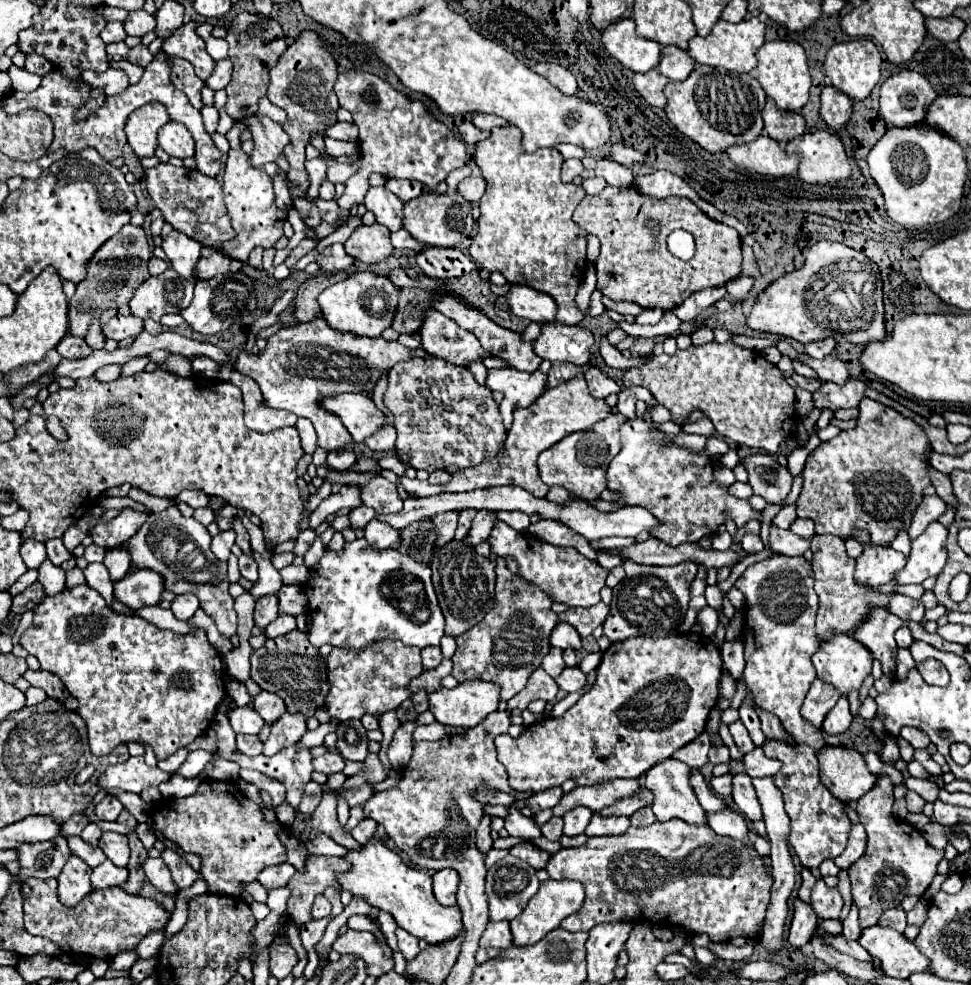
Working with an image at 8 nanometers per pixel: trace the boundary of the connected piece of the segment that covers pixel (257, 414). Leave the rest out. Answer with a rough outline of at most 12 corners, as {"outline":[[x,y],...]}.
{"outline":[[222,366],[220,380],[242,390],[250,430],[272,432],[296,426],[296,416],[264,408],[258,384]]}

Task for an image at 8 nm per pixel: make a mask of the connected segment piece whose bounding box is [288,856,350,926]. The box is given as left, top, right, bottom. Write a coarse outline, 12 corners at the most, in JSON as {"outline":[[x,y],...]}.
{"outline":[[308,856],[288,888],[288,916],[310,922],[314,896],[330,886],[350,864],[336,856]]}

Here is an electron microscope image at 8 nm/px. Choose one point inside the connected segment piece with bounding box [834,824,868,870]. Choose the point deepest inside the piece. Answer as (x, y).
(856, 847)

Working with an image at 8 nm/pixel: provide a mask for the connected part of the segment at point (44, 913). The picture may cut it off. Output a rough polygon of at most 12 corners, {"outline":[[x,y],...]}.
{"outline":[[56,878],[22,884],[24,926],[62,952],[110,962],[170,914],[122,888],[74,908]]}

